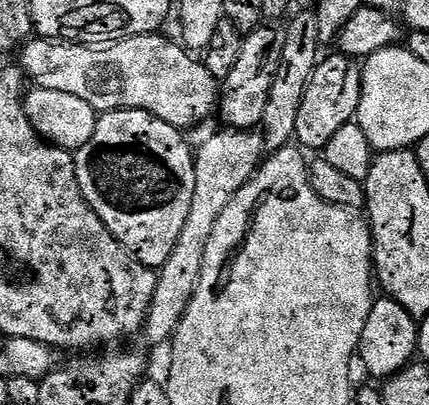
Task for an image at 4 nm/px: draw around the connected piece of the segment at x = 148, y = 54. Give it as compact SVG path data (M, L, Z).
M158 32L146 33L145 35L137 35L136 37L126 37L123 41L114 42L113 47L96 47L93 45L78 45L72 41L57 41L50 37L36 36L34 39L28 40L26 44L22 46L21 52L17 57L17 64L20 69L23 70L24 75L27 77L28 82L34 88L48 89L49 91L61 91L68 95L75 95L80 99L92 105L92 107L100 114L110 113L113 109L144 109L146 113L153 114L157 119L161 119L165 123L169 123L174 129L180 131L187 131L190 125L199 125L206 119L210 113L216 112L219 98L221 96L220 82L215 80L214 75L207 70L206 64L202 60L199 61L198 56L192 55L178 40L170 41L167 37L159 37Z

